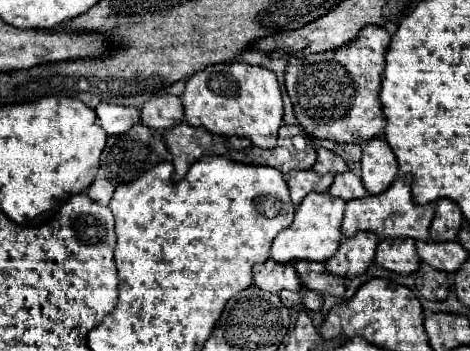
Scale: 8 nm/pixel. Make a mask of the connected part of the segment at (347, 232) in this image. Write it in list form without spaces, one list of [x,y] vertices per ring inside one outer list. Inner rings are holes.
[[[400,175],[394,183],[380,195],[366,195],[362,199],[352,199],[346,205],[344,221],[342,221],[342,235],[350,237],[358,231],[372,231],[378,237],[412,237],[426,241],[428,227],[434,217],[434,203],[418,205],[412,195],[412,175]]]

